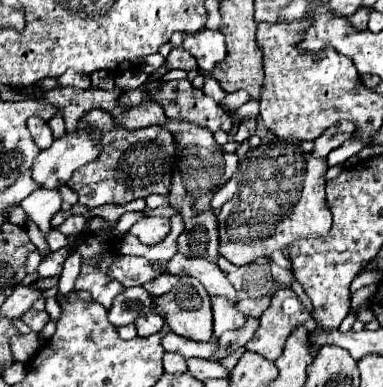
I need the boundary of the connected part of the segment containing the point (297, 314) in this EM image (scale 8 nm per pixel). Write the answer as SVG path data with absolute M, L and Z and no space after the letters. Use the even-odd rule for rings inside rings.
M279 288L273 294L271 306L263 312L259 320L261 326L255 336L245 344L245 350L255 352L271 362L279 358L287 336L297 324L303 324L309 332L315 330L315 320L291 288Z

